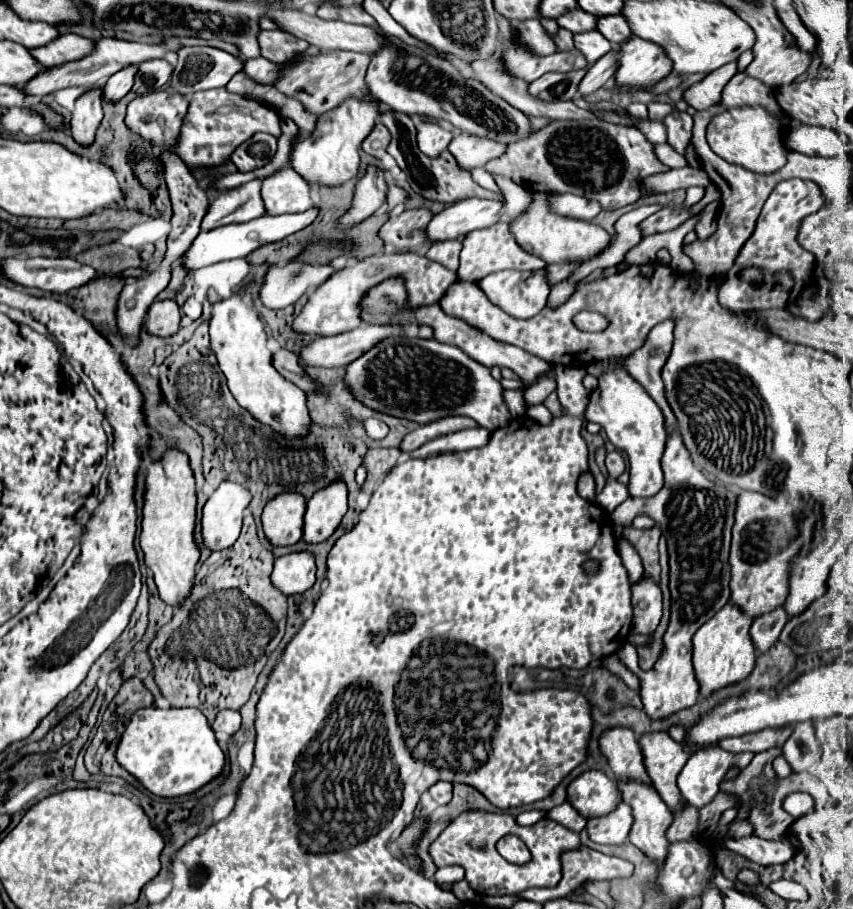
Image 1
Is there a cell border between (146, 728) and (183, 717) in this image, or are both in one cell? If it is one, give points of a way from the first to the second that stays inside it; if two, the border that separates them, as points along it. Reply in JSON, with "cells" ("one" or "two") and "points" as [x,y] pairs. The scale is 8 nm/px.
{"cells":"one","points":[[165,723]]}

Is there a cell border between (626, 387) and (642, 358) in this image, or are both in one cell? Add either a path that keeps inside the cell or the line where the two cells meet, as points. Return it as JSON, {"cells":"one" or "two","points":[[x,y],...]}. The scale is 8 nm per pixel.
{"cells":"two","points":[[597,379],[615,370],[617,367],[627,372],[640,386],[644,387],[644,390],[660,407],[665,418],[665,429],[670,434]]}

